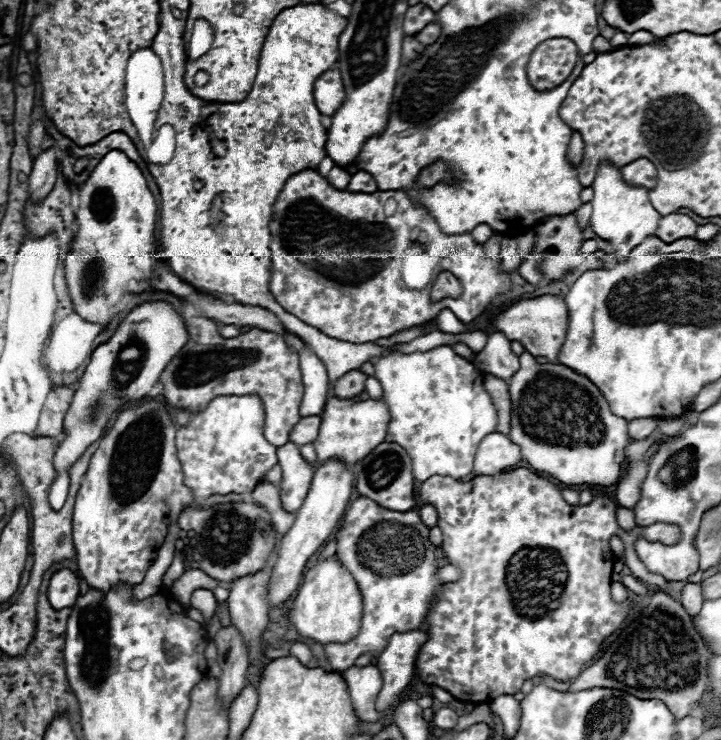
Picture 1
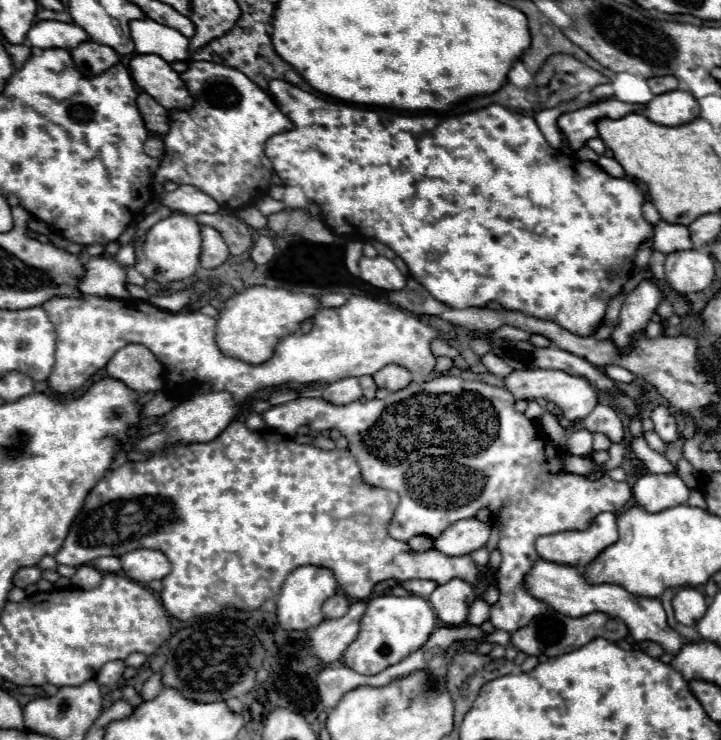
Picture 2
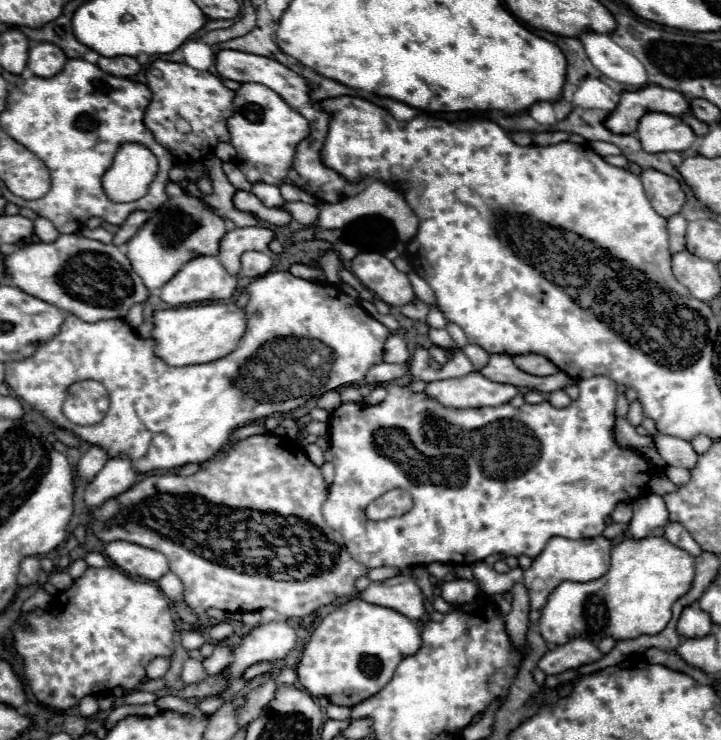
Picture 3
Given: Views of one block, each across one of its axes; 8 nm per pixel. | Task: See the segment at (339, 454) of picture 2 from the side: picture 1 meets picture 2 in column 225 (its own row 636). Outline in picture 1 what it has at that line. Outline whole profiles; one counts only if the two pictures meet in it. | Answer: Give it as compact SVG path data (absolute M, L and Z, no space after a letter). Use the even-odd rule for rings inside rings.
M516 468L510 472L504 472L500 476L478 476L470 482L452 478L452 476L432 476L426 482L422 482L420 486L420 500L424 504L432 504L438 512L438 526L442 528L444 540L442 540L442 552L446 556L448 562L456 564L462 568L462 578L458 582L448 582L442 586L442 592L438 596L438 602L432 606L432 610L426 616L426 622L430 624L428 628L428 636L430 640L422 646L418 658L416 658L416 670L422 682L426 684L434 684L440 686L444 690L448 690L454 698L462 700L462 702L490 702L502 694L518 694L522 684L534 676L552 676L554 680L560 682L568 682L574 680L582 670L584 664L588 664L600 650L602 642L612 636L620 624L624 622L624 618L630 612L630 600L618 604L612 600L610 594L610 576L612 576L612 566L614 566L614 554L608 546L608 540L612 536L622 538L622 542L636 542L638 536L644 536L646 540L650 540L652 536L656 536L654 540L660 540L662 536L680 536L680 528L674 524L652 524L648 528L634 528L632 532L626 532L618 526L616 522L616 504L608 498L608 496L596 496L590 504L586 506L570 506L564 502L562 498L562 490L558 486L554 486L552 482L538 478L532 470L528 468Z

